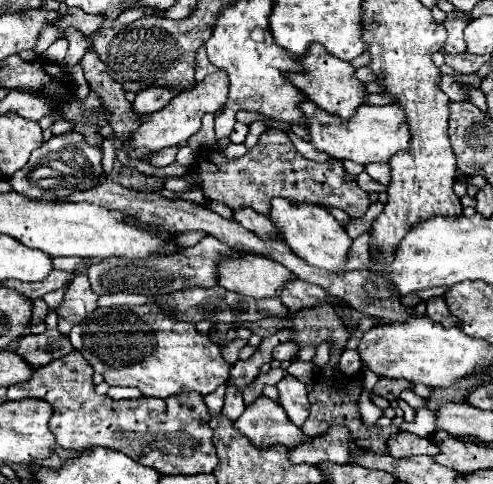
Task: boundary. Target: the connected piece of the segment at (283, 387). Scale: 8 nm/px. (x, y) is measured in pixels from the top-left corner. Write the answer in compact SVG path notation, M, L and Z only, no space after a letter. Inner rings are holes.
M286 376L276 384L276 388L280 392L278 402L286 410L288 418L296 426L302 426L310 414L310 402L306 396L306 386L300 380L296 380L294 376Z

